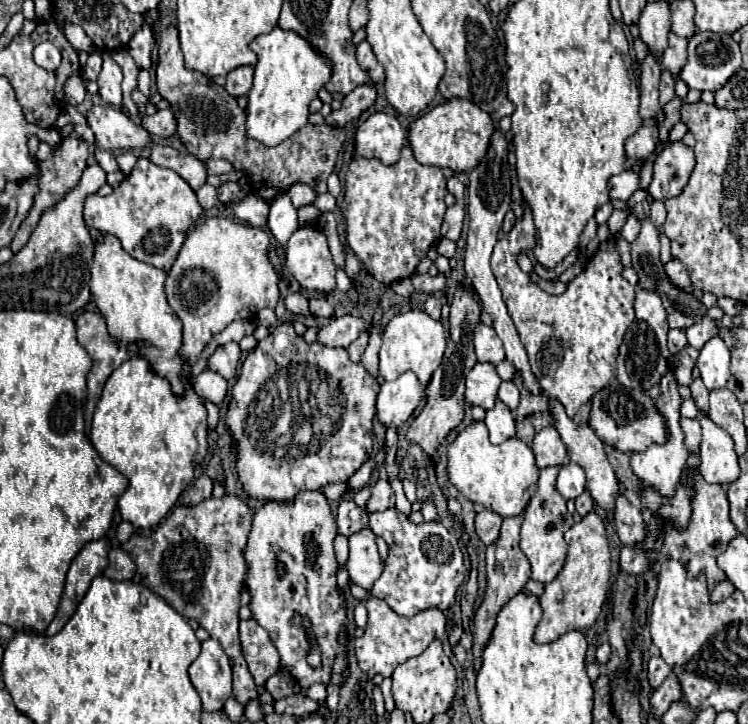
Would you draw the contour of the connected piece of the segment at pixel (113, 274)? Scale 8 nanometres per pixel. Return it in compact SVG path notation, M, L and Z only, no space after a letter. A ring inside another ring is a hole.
M105 234L105 242L95 246L95 262L91 270L91 290L109 334L119 346L137 346L137 354L149 362L151 372L167 378L175 396L183 396L187 384L193 386L191 362L181 350L181 320L169 306L165 296L167 274L145 262L131 258L117 238Z

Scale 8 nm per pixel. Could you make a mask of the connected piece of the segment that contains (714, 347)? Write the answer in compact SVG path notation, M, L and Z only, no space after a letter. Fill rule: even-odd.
M721 338L709 340L697 358L697 368L701 370L701 380L707 390L725 388L729 378L729 350Z

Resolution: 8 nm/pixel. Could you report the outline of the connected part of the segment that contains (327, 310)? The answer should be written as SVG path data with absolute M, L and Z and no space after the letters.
M325 296L311 298L309 308L311 308L313 316L317 316L317 318L331 318L333 316L333 306L329 304L329 300Z

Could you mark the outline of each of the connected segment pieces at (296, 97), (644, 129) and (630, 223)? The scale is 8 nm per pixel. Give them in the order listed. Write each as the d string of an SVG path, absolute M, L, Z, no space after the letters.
M281 28L257 36L249 46L257 54L257 64L245 108L247 136L265 146L277 146L307 124L309 102L331 78L331 66L329 60L319 56L301 36Z
M655 124L641 126L627 142L625 142L625 152L629 158L643 160L651 156L655 150Z
M627 218L623 230L621 230L621 236L627 240L627 242L633 242L639 234L639 222L635 218Z

